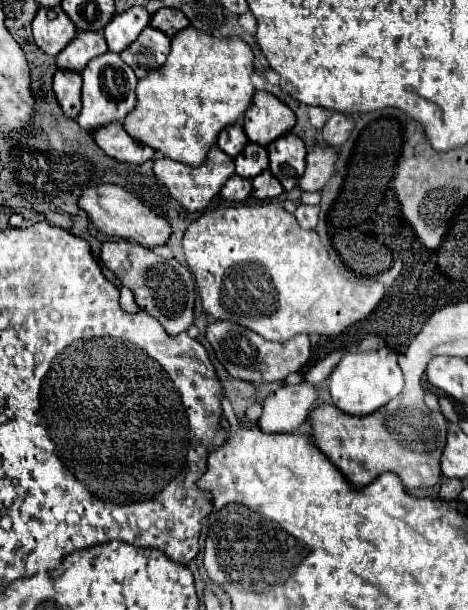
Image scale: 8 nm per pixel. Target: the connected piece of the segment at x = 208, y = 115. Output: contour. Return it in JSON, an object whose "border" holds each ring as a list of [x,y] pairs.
{"border":[[[194,27],[178,31],[172,39],[172,51],[166,63],[138,81],[136,107],[126,115],[122,123],[126,133],[132,135],[136,141],[142,141],[144,145],[150,145],[152,149],[162,151],[170,159],[198,167],[206,159],[208,149],[216,143],[220,127],[236,123],[236,119],[242,119],[248,101],[252,101],[254,95],[254,85],[250,79],[254,73],[252,59],[254,59],[252,49],[248,47],[248,43],[244,43],[238,37],[218,39]]]}

